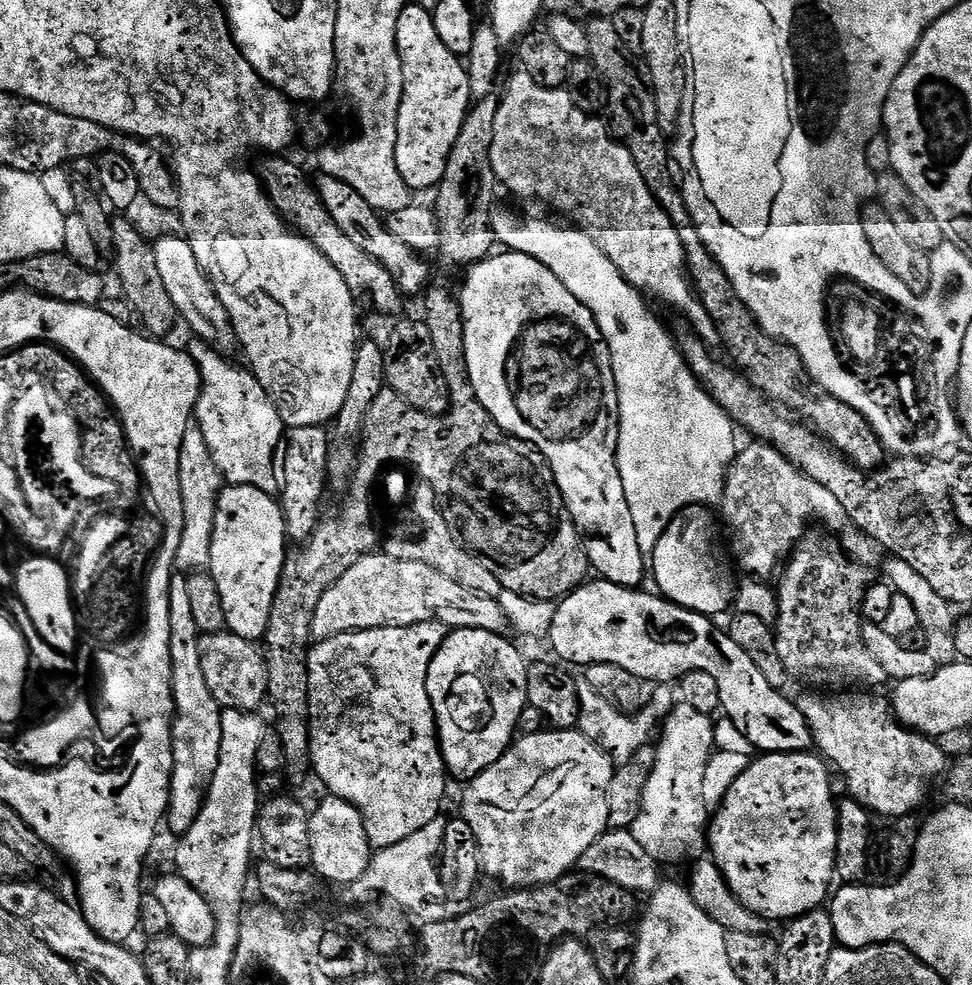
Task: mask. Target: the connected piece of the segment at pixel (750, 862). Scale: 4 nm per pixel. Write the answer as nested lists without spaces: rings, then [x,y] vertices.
[[[815,751],[770,752],[756,759],[749,763],[746,771],[738,778],[738,782],[734,782],[734,786],[730,786],[726,798],[721,802],[719,808],[715,809],[714,815],[711,817],[706,829],[710,856],[722,870],[730,890],[734,890],[734,894],[740,899],[742,906],[754,910],[754,914],[758,914],[770,922],[776,922],[776,920],[791,922],[797,916],[805,916],[808,912],[817,911],[823,905],[820,903],[824,899],[824,903],[829,899],[830,889],[833,887],[832,880],[834,881],[836,876],[836,843],[838,842],[836,806],[838,800],[837,797],[832,797],[832,780],[828,777],[828,772],[830,773],[829,765]]]

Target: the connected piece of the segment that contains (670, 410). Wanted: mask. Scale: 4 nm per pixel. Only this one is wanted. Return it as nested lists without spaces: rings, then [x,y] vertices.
[[[497,207],[492,214],[492,235],[501,249],[521,252],[546,266],[582,306],[594,314],[598,330],[602,330],[606,346],[610,350],[612,369],[618,390],[620,426],[616,433],[616,461],[622,474],[622,490],[626,490],[626,502],[630,506],[630,518],[634,518],[634,530],[638,530],[638,546],[646,554],[651,554],[658,546],[658,538],[666,530],[668,523],[691,504],[705,506],[719,505],[724,497],[724,475],[734,459],[731,427],[720,425],[722,413],[712,395],[701,386],[692,375],[684,353],[675,339],[668,337],[667,330],[658,317],[648,309],[649,301],[633,288],[626,278],[598,250],[598,246],[588,233],[575,227],[559,228],[544,220],[532,220],[529,224],[516,224],[516,220],[506,209]]]

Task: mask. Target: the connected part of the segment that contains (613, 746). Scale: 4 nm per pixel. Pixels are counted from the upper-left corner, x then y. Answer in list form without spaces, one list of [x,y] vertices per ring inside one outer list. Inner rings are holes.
[[[587,682],[577,683],[576,689],[580,699],[578,730],[586,738],[590,738],[590,742],[594,742],[602,751],[608,753],[613,765],[616,766],[619,766],[622,762],[630,762],[630,758],[634,758],[634,754],[638,754],[640,747],[653,739],[654,733],[661,727],[664,717],[674,707],[674,692],[668,686],[657,687],[655,689],[657,692],[653,696],[651,693],[650,699],[644,707],[631,714],[621,712],[619,708],[606,703],[602,694],[598,694],[598,690],[594,690],[594,686],[590,686]],[[652,731],[654,731],[653,736]]]

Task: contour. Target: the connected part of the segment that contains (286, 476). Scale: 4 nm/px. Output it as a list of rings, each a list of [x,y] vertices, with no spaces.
[[[287,427],[276,447],[276,461],[280,463],[278,498],[284,512],[285,533],[296,544],[312,536],[322,516],[320,504],[328,488],[329,431],[318,427]]]

